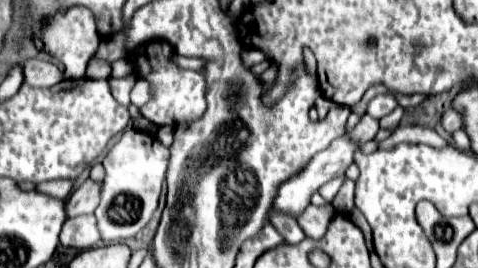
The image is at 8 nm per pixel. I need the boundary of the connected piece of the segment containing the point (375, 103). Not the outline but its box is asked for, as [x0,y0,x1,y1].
[367,95,397,119]

